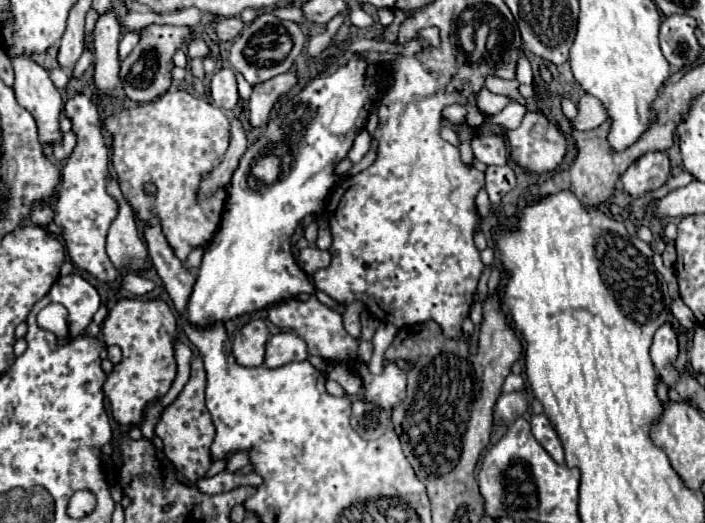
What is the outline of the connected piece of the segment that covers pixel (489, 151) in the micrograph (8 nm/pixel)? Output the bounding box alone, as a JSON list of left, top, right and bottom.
[471,134,509,166]

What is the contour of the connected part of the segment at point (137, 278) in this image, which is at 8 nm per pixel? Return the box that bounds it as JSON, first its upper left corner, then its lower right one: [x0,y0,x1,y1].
[122,272,156,297]

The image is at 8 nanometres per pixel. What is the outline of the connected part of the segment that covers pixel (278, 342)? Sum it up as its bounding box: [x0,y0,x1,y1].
[265,332,307,368]

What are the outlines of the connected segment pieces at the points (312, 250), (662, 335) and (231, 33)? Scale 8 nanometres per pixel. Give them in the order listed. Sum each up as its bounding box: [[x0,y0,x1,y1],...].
[[299,246,331,274],[651,324,677,386],[217,18,243,42]]

